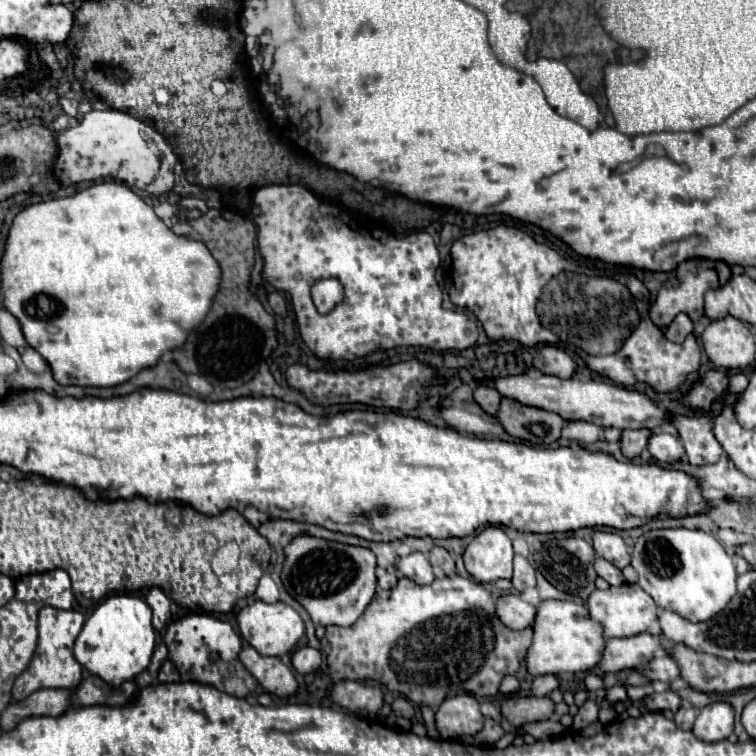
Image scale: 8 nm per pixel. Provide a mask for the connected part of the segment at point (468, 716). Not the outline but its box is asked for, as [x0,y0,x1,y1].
[436,693,484,739]

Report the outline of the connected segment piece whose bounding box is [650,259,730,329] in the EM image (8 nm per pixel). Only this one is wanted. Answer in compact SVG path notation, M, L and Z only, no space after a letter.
M690 259L678 265L678 269L674 271L672 279L668 279L656 297L656 303L650 309L650 319L654 321L654 325L658 327L668 327L672 323L672 319L678 313L686 313L694 323L700 321L704 317L704 293L710 289L718 289L722 287L726 281L730 279L730 269L726 263L722 261L708 261L708 259Z

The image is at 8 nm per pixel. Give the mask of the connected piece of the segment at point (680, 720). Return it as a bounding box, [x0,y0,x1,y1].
[674,707,696,729]

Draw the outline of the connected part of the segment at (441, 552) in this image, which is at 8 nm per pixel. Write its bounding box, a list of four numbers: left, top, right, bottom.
[430,547,456,575]

